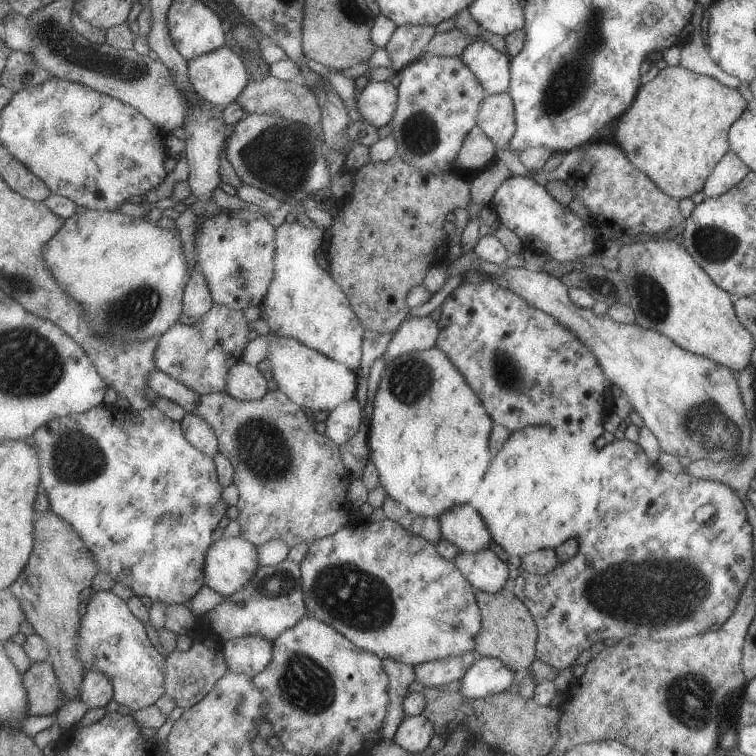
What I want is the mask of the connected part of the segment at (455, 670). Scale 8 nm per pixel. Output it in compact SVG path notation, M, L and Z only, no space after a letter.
M465 652L463 656L453 658L442 658L424 662L415 667L417 682L425 688L445 686L461 680L473 666L475 652Z

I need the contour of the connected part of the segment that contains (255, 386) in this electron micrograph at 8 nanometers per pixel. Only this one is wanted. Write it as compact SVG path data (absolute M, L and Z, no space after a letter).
M239 361L227 378L227 392L242 401L261 400L269 392L269 382L257 366Z

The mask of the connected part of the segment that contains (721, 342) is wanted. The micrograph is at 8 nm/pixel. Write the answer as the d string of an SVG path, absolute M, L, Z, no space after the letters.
M656 234L619 247L616 271L625 280L635 323L663 334L683 350L727 366L736 375L749 364L753 335L737 320L732 296L715 286L681 245Z

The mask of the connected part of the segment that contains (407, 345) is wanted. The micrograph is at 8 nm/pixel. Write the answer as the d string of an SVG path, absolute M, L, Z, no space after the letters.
M429 315L411 316L395 332L382 357L387 362L409 352L421 352L438 346L440 326Z

